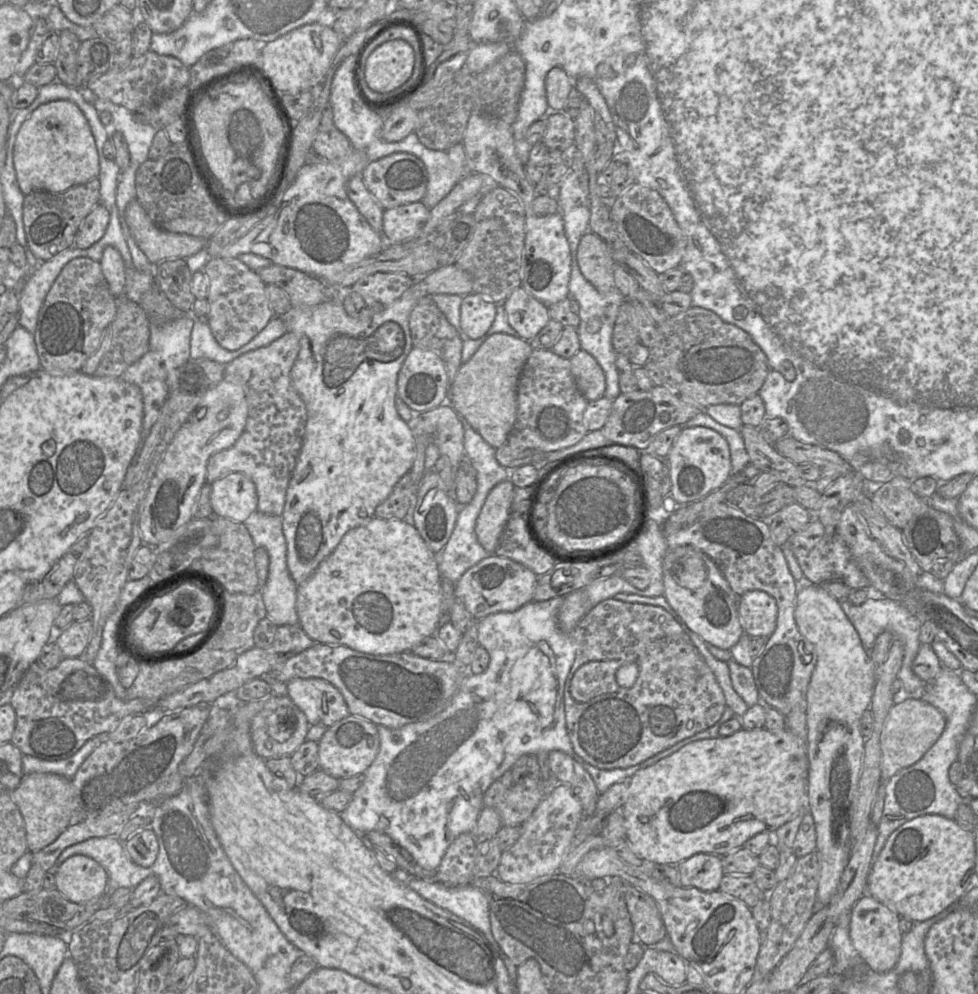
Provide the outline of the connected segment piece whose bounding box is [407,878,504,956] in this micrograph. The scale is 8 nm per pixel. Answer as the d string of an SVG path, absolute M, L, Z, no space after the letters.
M410 878L407 886L424 899L472 924L483 933L499 956L499 952L504 954L492 934L489 902L480 889L473 886L448 887L418 878Z

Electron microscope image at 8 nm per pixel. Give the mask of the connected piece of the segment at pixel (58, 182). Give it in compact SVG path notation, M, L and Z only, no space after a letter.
M69 100L40 105L21 125L16 136L13 162L21 192L61 193L98 178L100 165L90 125L80 108Z

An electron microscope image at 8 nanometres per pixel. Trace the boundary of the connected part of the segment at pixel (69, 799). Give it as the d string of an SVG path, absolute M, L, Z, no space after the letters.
M32 773L24 775L19 786L9 792L24 819L29 852L34 853L48 846L70 825L74 811L74 787L71 779L52 773Z

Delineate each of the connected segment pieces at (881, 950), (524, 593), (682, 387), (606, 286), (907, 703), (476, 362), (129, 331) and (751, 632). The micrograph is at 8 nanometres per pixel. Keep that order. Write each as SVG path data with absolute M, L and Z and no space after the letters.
M865 894L851 910L850 939L863 962L873 971L892 970L901 955L902 932L899 927L900 916Z
M489 554L469 568L455 585L455 597L460 599L474 620L492 613L513 612L533 600L538 576L527 567L506 557Z
M691 306L658 325L663 340L660 345L649 348L650 360L661 367L665 386L686 403L702 408L717 404L741 405L762 388L769 372L767 356L745 331L725 322L713 311Z
M593 232L584 234L577 248L577 262L583 276L601 293L617 289L609 246Z
M909 698L895 704L886 719L881 736L881 781L917 763L942 735L946 726L945 716L933 705L922 699Z
M494 333L465 363L461 364L449 390L448 401L493 448L504 445L511 433L517 412L518 381L533 348L521 337Z
M123 295L117 298L116 315L110 324L111 345L102 357L95 373L97 377L121 377L122 373L149 350L150 321L144 310Z
M754 590L743 594L737 612L744 633L751 638L770 637L776 628L778 607L766 592Z

